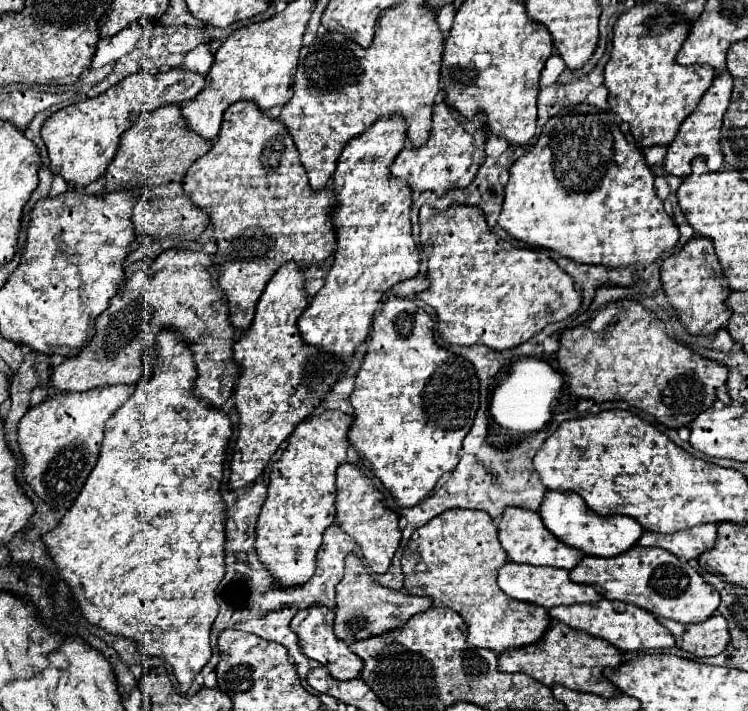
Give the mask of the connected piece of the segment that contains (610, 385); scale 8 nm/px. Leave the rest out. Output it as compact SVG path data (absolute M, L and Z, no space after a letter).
M618 299L616 321L598 333L592 331L590 325L580 325L580 327L564 331L560 337L558 363L560 363L560 369L564 371L568 389L574 395L594 399L596 403L626 401L654 415L662 425L672 429L690 425L694 417L698 417L698 413L704 413L706 409L710 409L716 401L716 391L728 379L726 365L710 361L694 353L690 347L668 337L664 323L636 299Z

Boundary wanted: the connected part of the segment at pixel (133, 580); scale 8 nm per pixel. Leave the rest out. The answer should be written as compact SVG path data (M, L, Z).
M162 331L156 337L158 343L158 359L154 365L154 371L148 381L140 383L134 391L134 395L108 419L104 429L104 441L100 449L100 457L96 463L96 469L90 473L82 493L74 501L74 505L66 511L60 525L44 535L46 549L50 551L54 563L60 569L62 579L72 587L74 599L78 603L78 613L86 617L90 623L106 629L108 633L128 637L132 641L138 641L144 653L162 657L168 661L174 669L174 675L180 683L180 689L186 693L192 679L202 671L202 667L210 661L210 627L218 615L218 603L214 599L214 591L218 583L222 581L226 567L224 567L224 543L226 543L226 503L220 495L220 483L224 477L224 459L226 459L226 447L232 437L232 423L226 413L220 409L206 405L194 395L194 381L196 381L196 365L192 351L188 343L178 335L176 331Z

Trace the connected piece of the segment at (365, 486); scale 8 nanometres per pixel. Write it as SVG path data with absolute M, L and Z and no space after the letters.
M342 463L338 467L336 489L336 523L360 545L366 565L374 573L386 573L402 539L398 515L384 505L384 495L374 487L372 479L358 465Z

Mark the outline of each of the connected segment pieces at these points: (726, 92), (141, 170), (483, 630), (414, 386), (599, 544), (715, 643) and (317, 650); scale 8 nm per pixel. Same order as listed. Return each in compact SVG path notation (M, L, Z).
M722 71L716 75L710 89L704 93L704 97L700 99L694 113L682 123L676 139L668 145L668 153L664 159L664 171L666 173L678 175L678 177L690 175L690 163L698 155L704 155L708 159L706 165L710 171L718 171L722 167L724 155L720 149L720 127L722 127L722 117L724 117L728 103L730 103L730 93L732 93L732 77L728 71Z
M180 105L160 107L144 115L144 119L134 123L122 135L116 157L106 171L106 191L132 189L132 193L138 197L132 217L138 233L144 235L146 231L160 231L160 239L198 239L202 231L210 225L210 217L206 211L190 201L182 187L182 181L188 167L210 149L210 139L204 139L188 129Z
M450 509L416 529L408 541L408 547L404 549L402 555L402 569L404 569L404 589L410 595L428 595L432 597L436 607L450 607L454 609L464 623L468 625L468 641L470 645L476 647L486 647L494 653L518 649L530 645L530 641L538 641L542 633L550 625L550 615L546 609L534 603L518 601L508 597L496 583L496 571L500 565L508 561L506 551L502 549L498 535L496 535L496 525L492 517L484 511L468 511L468 509Z
M390 295L382 311L374 317L368 341L368 353L356 377L356 387L350 395L354 407L354 425L348 433L350 445L370 465L374 475L396 497L402 507L412 507L424 501L444 473L458 465L458 451L468 435L478 411L480 381L474 365L460 355L442 349L434 341L434 323L430 315L414 301Z
M548 491L540 505L540 517L546 529L554 537L558 537L558 541L562 541L564 545L572 545L574 549L590 557L616 557L632 549L644 533L638 521L630 521L630 517L598 517L596 513L590 513L582 497L574 497L574 493Z
M712 615L710 619L696 625L680 625L676 621L662 617L658 621L672 631L672 635L676 637L676 647L694 653L698 657L718 655L726 649L730 641L728 623L722 615Z
M314 605L314 607L298 611L296 617L290 621L290 629L298 635L298 645L300 645L302 653L308 659L318 661L320 665L324 665L328 669L330 677L334 677L338 681L356 679L358 673L360 673L360 669L362 669L362 661L358 661L358 657L354 657L350 653L350 649L348 649L348 645L344 641L340 641L338 637L334 637L332 623L334 623L334 613L328 607Z

